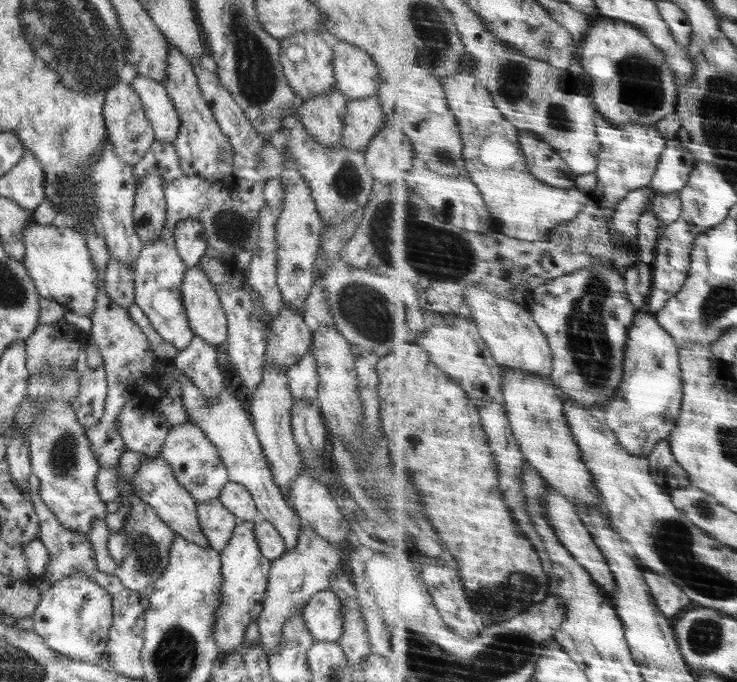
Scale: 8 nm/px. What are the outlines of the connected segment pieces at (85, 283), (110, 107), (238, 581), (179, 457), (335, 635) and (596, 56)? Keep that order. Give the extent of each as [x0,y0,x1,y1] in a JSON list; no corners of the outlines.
[[22,223,98,318],[103,81,155,166],[213,521,271,655],[160,421,228,502],[303,588,343,642],[580,19,682,125]]

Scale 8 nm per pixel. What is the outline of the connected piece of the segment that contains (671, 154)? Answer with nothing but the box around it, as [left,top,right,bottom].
[652,137,697,196]

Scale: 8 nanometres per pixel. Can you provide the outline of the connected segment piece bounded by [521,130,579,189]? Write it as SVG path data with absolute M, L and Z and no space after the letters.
M528 130L521 131L521 142L532 174L540 181L560 189L577 187L579 175L572 171L557 147L546 142L536 132Z

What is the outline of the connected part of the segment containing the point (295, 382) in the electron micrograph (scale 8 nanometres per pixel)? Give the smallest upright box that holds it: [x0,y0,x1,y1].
[287,352,318,400]

